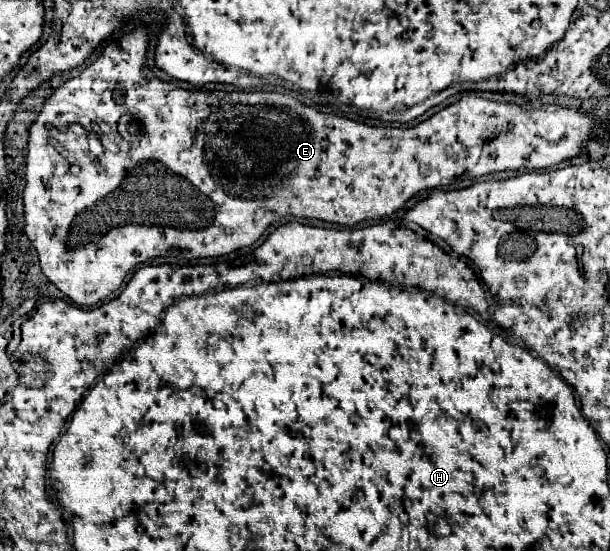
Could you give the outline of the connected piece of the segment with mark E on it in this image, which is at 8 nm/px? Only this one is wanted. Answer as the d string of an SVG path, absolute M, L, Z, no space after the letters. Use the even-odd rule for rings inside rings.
M136 27L130 35L126 35L126 37L122 37L122 39L118 41L118 49L114 49L114 53L102 53L102 57L96 59L96 61L94 61L88 69L84 69L78 77L66 81L60 89L56 89L56 91L52 93L52 97L46 101L46 105L44 105L42 113L38 115L38 119L34 121L34 125L30 127L28 165L26 165L26 189L24 189L24 217L26 217L26 227L24 227L24 231L26 231L28 239L32 241L32 245L36 247L38 255L40 255L40 265L42 265L42 271L44 271L44 275L48 277L48 281L52 281L66 297L70 297L70 299L72 299L76 305L80 305L80 307L92 307L92 305L100 303L102 299L106 299L106 297L108 297L110 293L114 293L116 289L120 289L120 285L124 283L126 275L128 275L136 265L144 265L146 261L152 261L152 259L156 259L156 257L182 257L182 259L220 257L220 255L238 251L238 249L242 249L242 247L254 245L254 243L260 239L260 235L262 235L276 219L282 219L282 217L288 217L288 215L292 215L292 217L296 219L320 219L320 221L326 221L326 223L338 223L338 225L348 225L348 227L352 227L352 225L356 225L356 223L360 223L360 221L366 221L366 219L388 217L388 215L396 213L396 211L398 211L412 195L416 195L418 191L436 189L436 187L448 185L450 181L454 181L454 179L458 179L458 177L470 177L470 179L474 179L474 177L482 177L482 175L490 175L490 173L498 173L498 171L518 171L518 169L546 169L546 167L554 167L554 165L558 165L558 163L562 163L562 161L566 161L566 159L576 157L576 155L582 151L584 143L590 139L590 133L592 133L592 127L594 127L592 117L586 115L586 113L580 113L580 111L576 111L576 109L564 109L564 107L558 107L558 105L542 105L542 107L538 107L538 109L534 109L534 111L524 111L520 105L496 103L496 101L482 99L482 97L476 97L476 95L466 95L466 97L462 97L458 103L454 103L454 105L438 111L436 115L432 115L430 119L418 123L416 127L370 127L370 125L364 125L364 123L358 123L358 121L350 121L350 119L346 119L346 117L320 113L320 111L316 111L316 109L312 109L312 107L306 107L306 105L302 105L300 101L296 101L294 97L284 95L284 93L260 93L260 91L258 91L258 93L236 93L236 91L226 93L226 91L186 91L186 89L180 89L180 87L174 85L174 83L166 83L166 81L160 81L160 79L152 77L152 73L150 73L148 69L142 69L142 65L146 63L146 47L148 47L148 31L146 31L144 27ZM78 121L90 121L90 131L94 131L92 123L98 123L98 121L104 123L104 125L102 125L102 135L108 135L108 143L104 145L104 153L102 153L100 157L94 157L94 155L88 153L82 145L74 147L76 135L74 135L72 131L68 131L68 127L70 127L72 123L78 123ZM50 147L54 147L54 151L58 151L58 153L52 155L52 153L50 153ZM190 183L192 183L198 191L190 191ZM202 197L212 203L212 207L214 207L212 213L202 213Z

